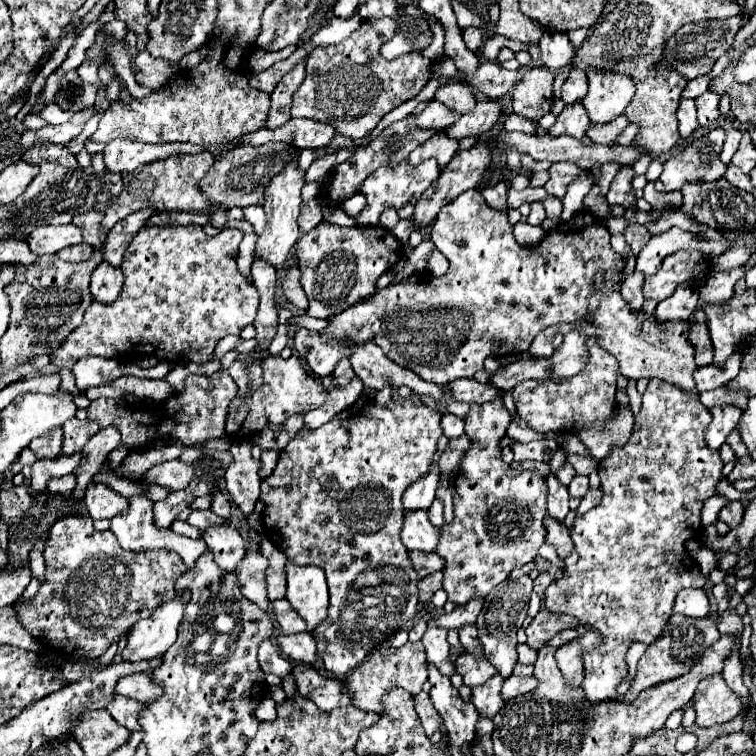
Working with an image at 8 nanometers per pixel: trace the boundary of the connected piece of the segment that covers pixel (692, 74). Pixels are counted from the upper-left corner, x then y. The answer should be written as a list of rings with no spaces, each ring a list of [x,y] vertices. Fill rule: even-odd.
[[[741,16],[725,18],[725,20],[707,20],[699,24],[687,24],[673,38],[669,38],[663,46],[663,58],[655,64],[655,70],[675,70],[687,80],[707,74],[717,58],[731,46],[733,36],[741,28]]]

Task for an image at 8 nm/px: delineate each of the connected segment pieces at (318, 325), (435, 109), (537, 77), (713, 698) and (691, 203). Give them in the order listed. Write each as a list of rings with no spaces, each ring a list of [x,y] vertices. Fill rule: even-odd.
[[[305,314],[297,317],[291,317],[287,321],[287,325],[289,326],[292,323],[298,324],[299,326],[303,326],[309,330],[319,331],[327,326],[327,324],[329,323],[329,318],[316,319]]]
[[[431,100],[429,106],[417,116],[417,126],[421,128],[449,128],[455,122],[453,110],[449,110],[445,104]]]
[[[533,68],[523,74],[513,90],[513,112],[529,120],[541,118],[551,110],[553,76],[547,68]]]
[[[723,676],[705,678],[705,682],[697,686],[697,694],[693,696],[691,706],[697,714],[695,722],[701,728],[723,724],[741,712],[741,700],[733,690],[727,688]]]
[[[683,184],[681,188],[681,194],[683,194],[683,204],[681,204],[681,212],[685,212],[689,218],[695,218],[693,216],[693,208],[697,208],[701,204],[701,188],[697,184]]]

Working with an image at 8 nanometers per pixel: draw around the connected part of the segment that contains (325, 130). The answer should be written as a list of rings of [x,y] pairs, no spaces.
[[[291,118],[285,126],[281,126],[277,130],[261,128],[255,134],[247,134],[243,138],[243,144],[245,142],[267,144],[267,142],[285,140],[285,142],[293,142],[301,148],[323,148],[329,144],[333,134],[335,134],[335,130],[329,124],[321,124],[321,122],[307,120],[307,118]]]

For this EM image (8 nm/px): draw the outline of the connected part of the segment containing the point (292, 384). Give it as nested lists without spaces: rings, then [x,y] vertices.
[[[293,354],[287,360],[281,356],[267,356],[263,360],[263,386],[259,390],[255,390],[245,402],[241,402],[241,398],[245,396],[247,384],[249,384],[249,380],[245,378],[245,364],[241,360],[235,360],[229,368],[229,374],[233,376],[233,380],[239,386],[239,396],[229,406],[225,432],[235,434],[235,436],[239,436],[239,432],[241,432],[241,436],[251,436],[255,432],[261,432],[261,428],[265,424],[277,424],[279,426],[289,416],[307,414],[309,410],[323,406],[327,400],[327,392],[323,390],[321,382],[303,366],[303,362],[297,354]]]

